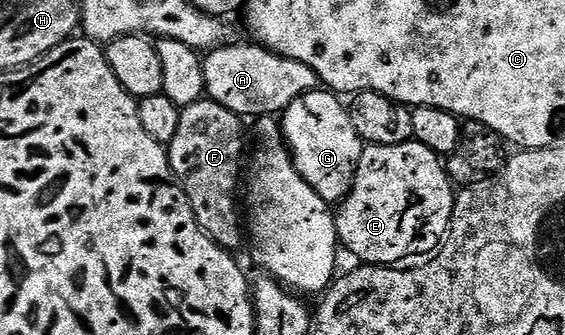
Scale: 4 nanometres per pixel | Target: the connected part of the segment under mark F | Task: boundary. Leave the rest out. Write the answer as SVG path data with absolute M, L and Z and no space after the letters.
M201 98L193 102L193 104L186 105L180 109L180 117L178 118L178 134L174 134L174 138L166 145L168 150L168 164L172 167L173 177L178 181L181 188L184 189L186 198L192 207L192 214L197 223L200 224L200 229L205 232L211 240L222 248L229 250L236 250L240 244L240 232L242 236L242 216L236 213L236 187L241 187L242 184L242 165L246 160L246 152L244 156L244 124L245 121L241 117L234 115L230 110L226 110L226 106L222 106L218 102L207 98Z

